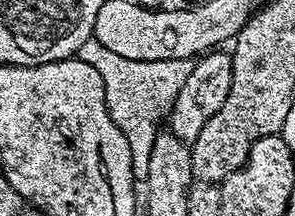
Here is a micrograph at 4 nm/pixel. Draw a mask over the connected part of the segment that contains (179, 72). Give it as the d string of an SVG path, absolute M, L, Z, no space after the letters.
M91 40L82 43L78 60L90 63L98 75L102 75L102 87L106 91L106 107L110 111L110 119L118 123L118 131L126 135L126 143L130 143L130 159L132 174L138 179L147 178L150 167L150 151L154 151L154 139L161 132L162 122L172 111L174 99L178 99L178 91L182 91L182 83L186 83L190 75L193 59L159 59L158 62L124 59L114 55L100 42Z

